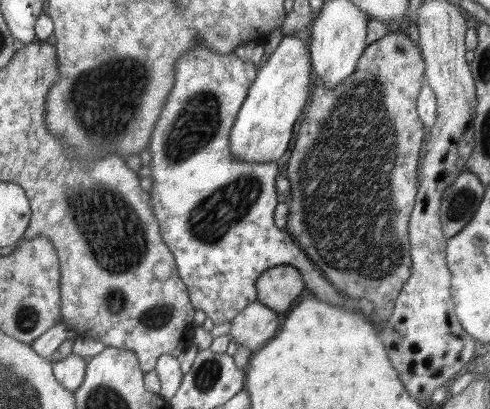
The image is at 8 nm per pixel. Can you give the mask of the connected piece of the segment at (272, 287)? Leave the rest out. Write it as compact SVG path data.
M277 266L263 271L256 281L257 300L277 313L283 313L291 307L291 301L303 289L305 282L296 267Z

